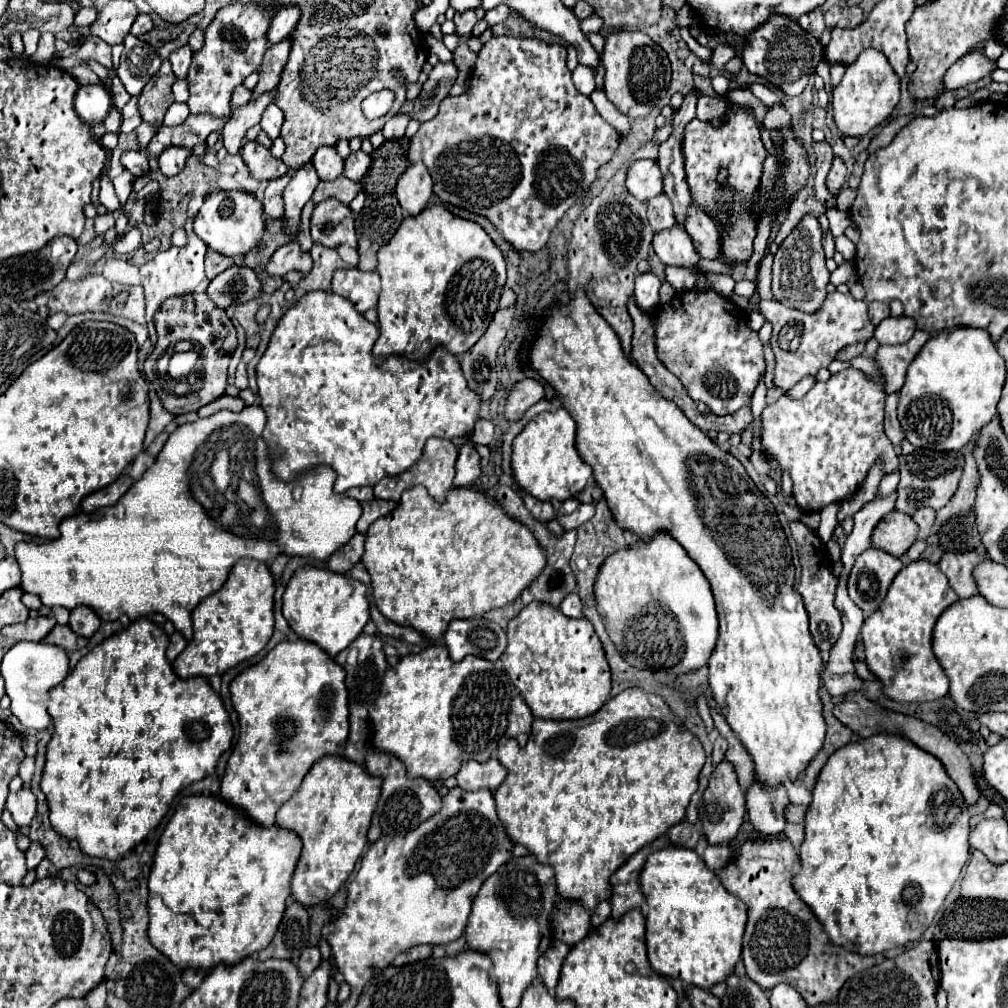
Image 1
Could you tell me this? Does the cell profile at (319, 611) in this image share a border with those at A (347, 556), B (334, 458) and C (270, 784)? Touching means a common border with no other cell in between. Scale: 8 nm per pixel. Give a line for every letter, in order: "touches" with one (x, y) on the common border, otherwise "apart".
A: touches (335, 571)
B: apart
C: touches (318, 646)

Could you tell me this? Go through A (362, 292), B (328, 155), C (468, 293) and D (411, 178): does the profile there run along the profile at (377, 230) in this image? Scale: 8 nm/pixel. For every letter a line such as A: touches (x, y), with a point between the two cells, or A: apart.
A: touches (365, 271)
B: apart
C: touches (386, 242)
D: touches (399, 203)

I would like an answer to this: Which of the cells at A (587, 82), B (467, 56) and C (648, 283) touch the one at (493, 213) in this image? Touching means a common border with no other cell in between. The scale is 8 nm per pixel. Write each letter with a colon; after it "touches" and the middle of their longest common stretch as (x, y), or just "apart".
A: touches (576, 87)
B: touches (474, 64)
C: apart

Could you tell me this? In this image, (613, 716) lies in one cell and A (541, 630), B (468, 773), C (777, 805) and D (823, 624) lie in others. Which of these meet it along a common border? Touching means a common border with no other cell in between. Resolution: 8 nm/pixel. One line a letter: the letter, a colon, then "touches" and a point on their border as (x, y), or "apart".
A: touches (576, 718)
B: touches (506, 771)
C: apart
D: apart

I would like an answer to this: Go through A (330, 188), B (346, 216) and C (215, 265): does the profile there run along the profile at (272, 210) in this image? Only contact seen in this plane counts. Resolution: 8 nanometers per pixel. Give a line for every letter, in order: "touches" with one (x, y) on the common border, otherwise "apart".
A: apart
B: apart
C: apart

